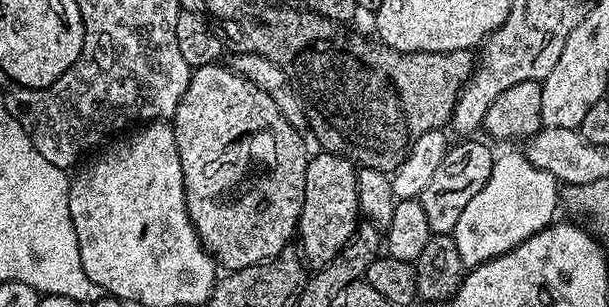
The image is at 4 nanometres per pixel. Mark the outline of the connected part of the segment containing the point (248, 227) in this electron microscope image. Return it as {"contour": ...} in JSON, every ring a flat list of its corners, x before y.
{"contour":[[225,64,200,65,191,72,188,91,184,91,184,95,176,107,172,118,172,128,176,135,176,151,180,155,178,168,184,171,184,191,186,192,188,215,191,223,194,224,194,230,198,232,199,239,202,240,202,245,206,248,206,252,213,256,219,266,222,264,223,270,226,271,261,265,263,261,270,261,274,257,282,256,284,250,289,246,286,244,290,240,293,242,298,232,300,211,304,207,304,175,306,174,308,152,306,153,306,145,302,142,303,134,291,127,288,119,284,119,280,107,276,107,276,103,272,103,272,95,268,95,268,91,260,91,260,87,256,87,256,83,244,79]]}

